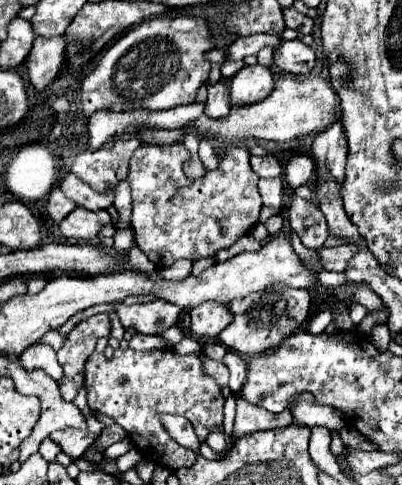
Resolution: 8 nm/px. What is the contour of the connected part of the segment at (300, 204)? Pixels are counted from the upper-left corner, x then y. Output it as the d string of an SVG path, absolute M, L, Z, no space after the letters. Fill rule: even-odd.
M293 196L287 214L291 228L299 234L305 248L317 250L323 246L325 238L329 236L329 230L327 230L327 220L319 210L317 202Z

